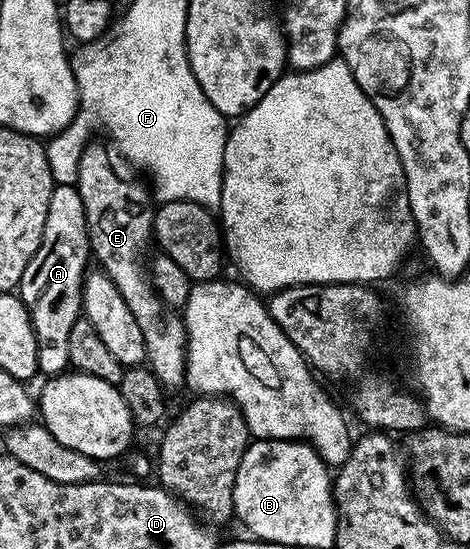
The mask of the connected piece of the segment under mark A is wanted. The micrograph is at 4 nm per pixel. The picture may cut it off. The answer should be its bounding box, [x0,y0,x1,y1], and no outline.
[17,183,90,377]

